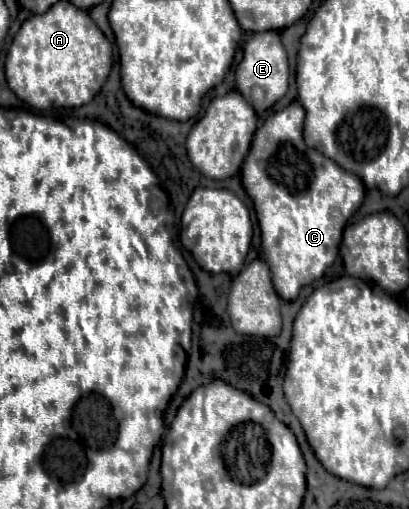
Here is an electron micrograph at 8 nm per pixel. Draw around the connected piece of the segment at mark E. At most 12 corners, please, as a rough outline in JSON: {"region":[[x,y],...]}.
{"region":[[278,32],[244,46],[236,88],[262,114],[288,90]]}

